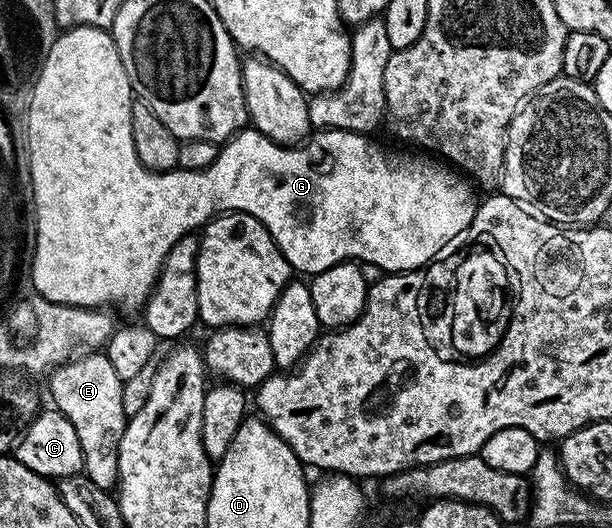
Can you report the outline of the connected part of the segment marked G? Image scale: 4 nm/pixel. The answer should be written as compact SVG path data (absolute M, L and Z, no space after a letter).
M82 26L69 28L57 35L54 46L50 46L50 54L46 54L46 62L34 86L28 115L28 149L30 150L28 169L32 175L30 181L32 196L36 199L36 253L32 256L32 284L36 287L33 289L50 302L69 304L75 308L98 309L112 306L108 304L117 304L128 312L139 313L153 295L156 279L160 277L162 270L162 262L166 254L170 254L170 246L174 246L178 238L191 236L197 230L203 229L204 225L213 219L214 214L237 211L239 204L236 203L239 200L252 200L250 205L252 216L266 226L266 230L282 250L286 262L297 273L308 272L307 274L315 274L345 262L374 262L374 266L378 266L385 274L414 272L431 264L445 249L452 246L447 244L454 243L456 239L459 241L474 222L478 196L472 193L473 185L455 167L449 166L443 159L432 154L417 154L415 151L412 151L413 153L387 152L372 141L371 135L362 132L343 132L337 128L320 130L309 135L302 146L285 146L274 143L255 128L248 126L237 132L221 147L218 158L212 165L206 166L206 170L151 172L146 166L142 166L142 162L138 162L138 154L134 154L134 138L130 134L130 110L133 99L132 83L126 74L126 66L122 66L122 58L118 54L118 46L114 42L111 31Z

